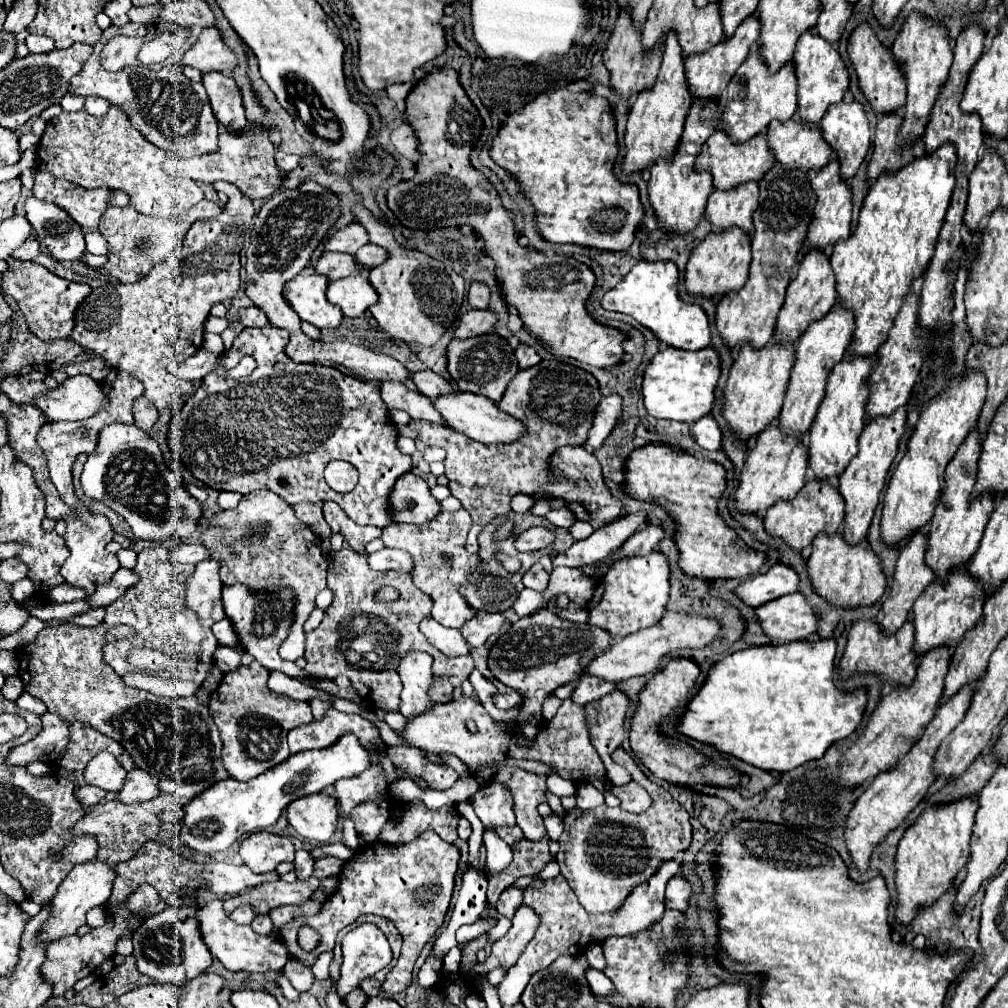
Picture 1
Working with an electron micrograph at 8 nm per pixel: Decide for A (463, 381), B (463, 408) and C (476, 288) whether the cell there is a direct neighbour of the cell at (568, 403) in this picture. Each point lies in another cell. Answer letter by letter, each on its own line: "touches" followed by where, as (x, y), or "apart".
A: touches (507, 385)
B: touches (494, 443)
C: apart

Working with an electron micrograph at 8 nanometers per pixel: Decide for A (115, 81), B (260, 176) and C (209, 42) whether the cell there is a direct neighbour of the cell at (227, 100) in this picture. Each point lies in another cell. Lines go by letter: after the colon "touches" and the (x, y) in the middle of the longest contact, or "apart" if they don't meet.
A: touches (210, 104)
B: touches (232, 130)
C: touches (217, 70)

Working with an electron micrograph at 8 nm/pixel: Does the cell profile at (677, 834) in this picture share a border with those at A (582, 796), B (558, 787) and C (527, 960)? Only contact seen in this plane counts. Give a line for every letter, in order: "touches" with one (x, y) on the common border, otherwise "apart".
A: touches (595, 807)
B: apart
C: touches (626, 898)

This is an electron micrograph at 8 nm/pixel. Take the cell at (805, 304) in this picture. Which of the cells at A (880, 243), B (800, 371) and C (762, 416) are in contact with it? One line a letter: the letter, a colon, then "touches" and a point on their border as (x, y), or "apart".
A: touches (835, 278)
B: touches (815, 320)
C: touches (784, 342)

